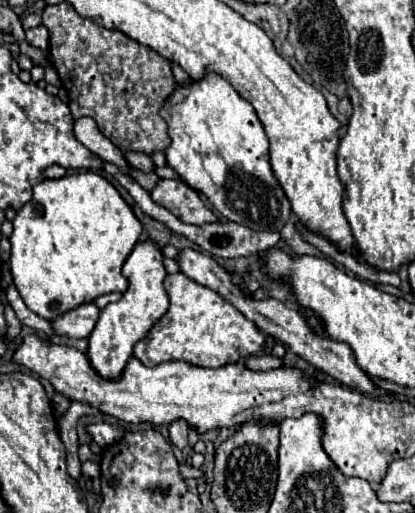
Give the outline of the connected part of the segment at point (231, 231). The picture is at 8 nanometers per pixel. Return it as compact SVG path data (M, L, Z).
M106 163L106 171L118 179L118 183L120 183L120 185L122 185L130 195L132 195L132 199L140 205L140 209L142 209L146 215L150 215L150 217L154 217L154 219L160 219L162 223L166 223L166 227L168 227L168 229L172 229L174 233L184 235L186 239L190 239L190 241L192 241L192 243L196 243L202 251L210 253L210 255L212 255L212 257L216 257L216 259L252 257L254 253L260 253L260 251L266 251L266 249L270 249L270 247L276 247L276 245L278 245L278 241L282 239L282 237L280 237L280 233L270 233L270 231L252 231L252 229L248 229L248 227L244 227L244 225L232 223L232 221L214 221L214 223L204 223L204 225L200 225L200 227L196 227L196 225L186 225L186 223L182 223L176 215L172 215L168 209L158 207L158 205L150 199L150 193L148 193L146 189L142 189L142 187L140 187L132 177L128 177L124 171L120 171L116 165L108 165L108 163Z

